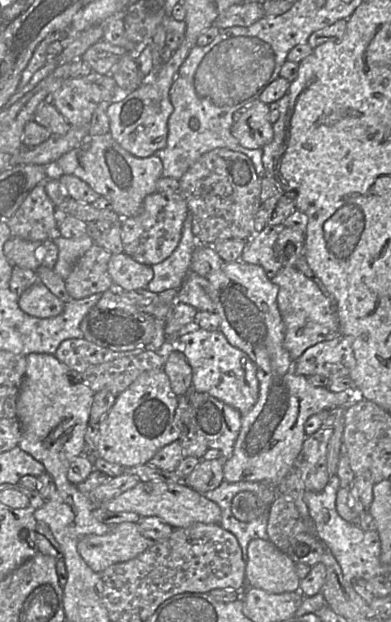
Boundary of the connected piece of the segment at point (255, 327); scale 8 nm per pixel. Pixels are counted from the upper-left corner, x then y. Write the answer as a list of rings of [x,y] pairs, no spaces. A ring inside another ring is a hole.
[[[242,261],[226,262],[216,272],[206,277],[209,282],[209,295],[215,305],[215,312],[220,316],[220,331],[228,342],[245,352],[256,366],[259,381],[259,395],[249,412],[242,415],[241,429],[236,439],[230,459],[223,460],[224,480],[227,482],[262,482],[276,489],[284,478],[295,468],[295,460],[302,449],[306,433],[306,420],[321,411],[345,408],[356,397],[352,392],[332,392],[327,388],[313,386],[304,375],[295,372],[295,361],[292,360],[283,345],[285,327],[278,308],[279,288],[269,279],[264,269],[255,264]]]

